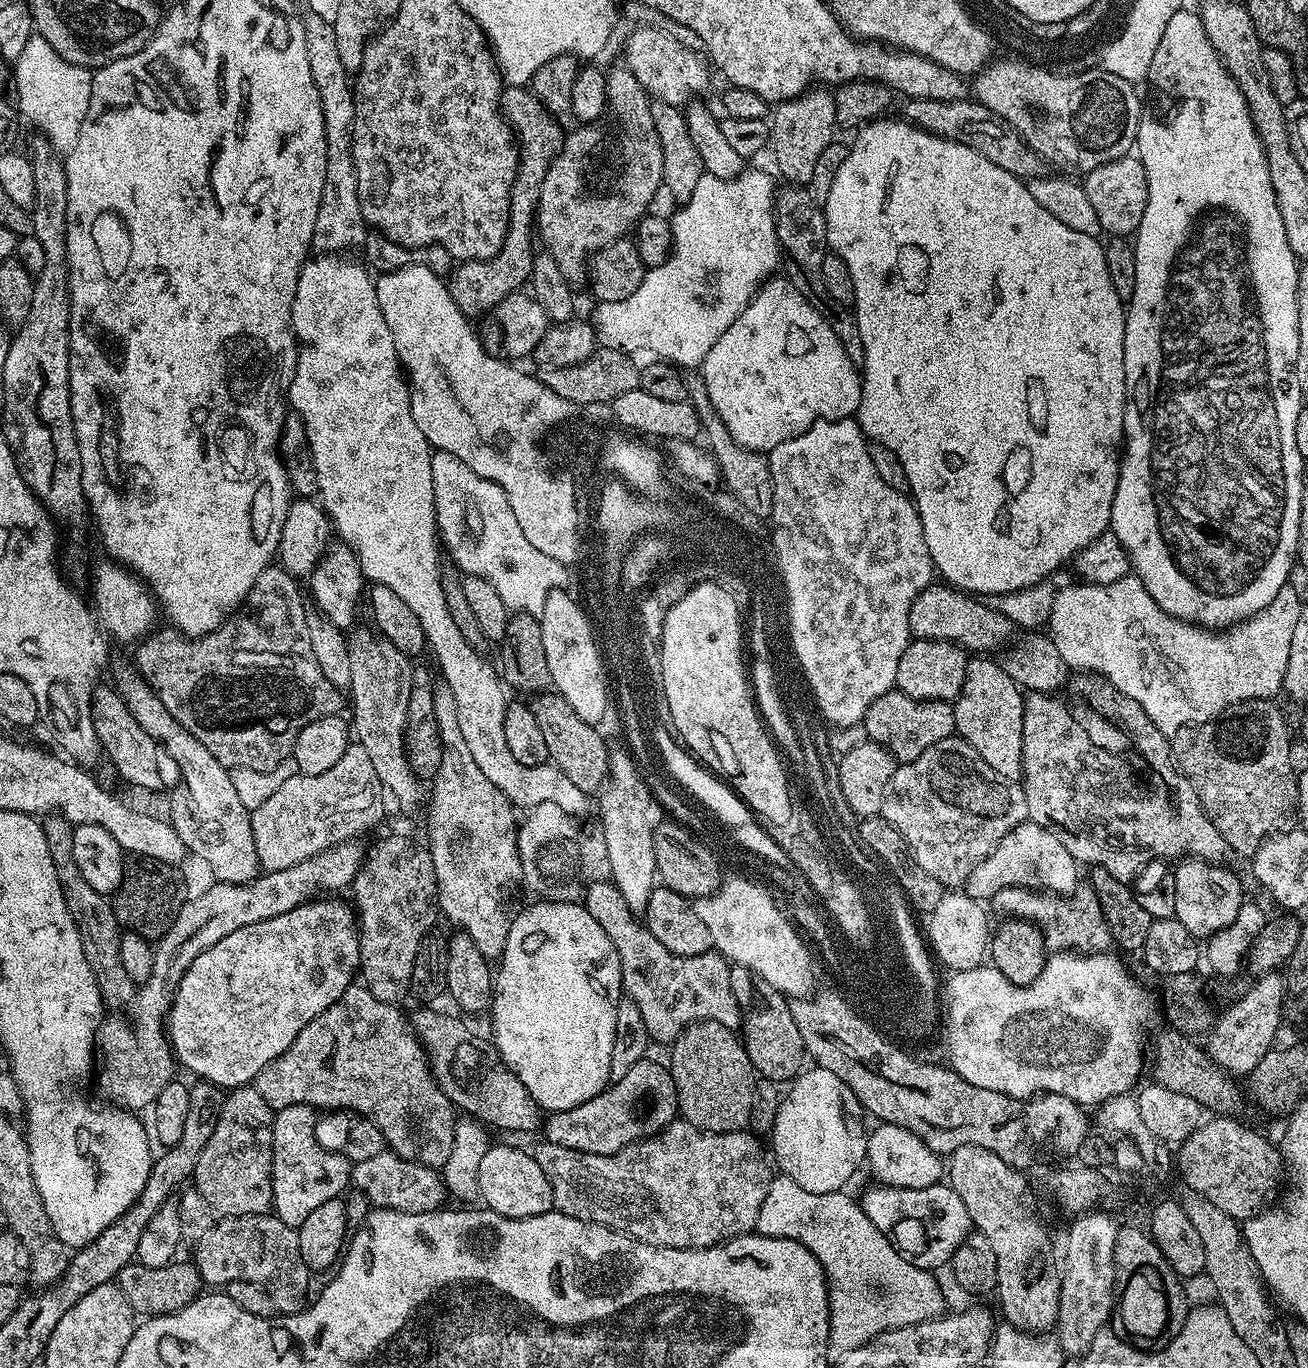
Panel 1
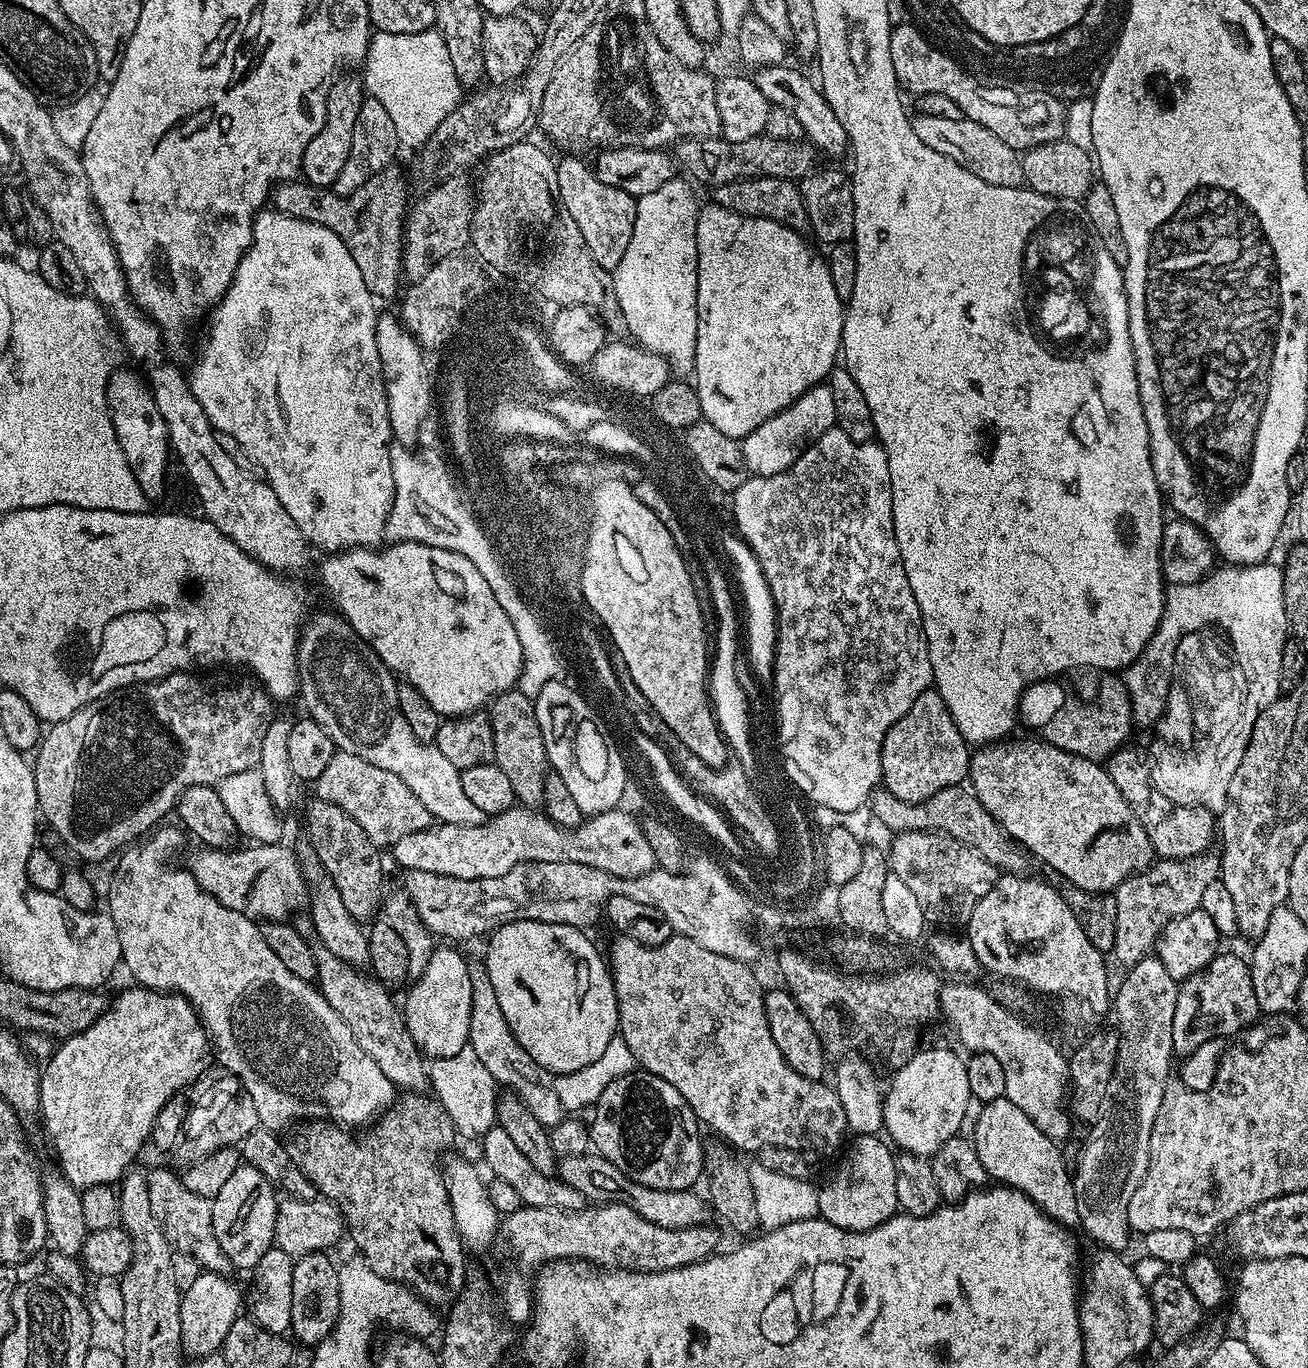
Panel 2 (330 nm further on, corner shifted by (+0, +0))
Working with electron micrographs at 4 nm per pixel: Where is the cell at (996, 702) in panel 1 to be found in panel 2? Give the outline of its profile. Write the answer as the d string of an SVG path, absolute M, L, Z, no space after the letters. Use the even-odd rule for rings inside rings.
M1008 738L1003 742L997 742L991 746L980 746L971 753L970 756L970 788L975 792L977 798L982 802L982 806L986 806L986 810L999 822L1001 828L1012 837L1013 841L1025 853L1037 856L1040 864L1054 866L1065 878L1070 878L1074 885L1080 886L1082 890L1088 892L1112 894L1115 893L1116 887L1129 876L1137 875L1149 867L1153 863L1154 853L1152 844L1146 838L1146 830L1142 826L1142 822L1134 814L1134 810L1130 810L1130 806L1126 802L1126 798L1122 798L1122 793L1118 790L1118 786L1114 786L1114 782L1110 778L1107 767L1103 763L1095 760L1087 760L1078 754L1070 754L1066 750L1058 750L1058 746L1054 746L1050 742L1039 738L1031 738L1032 740L1016 740L1017 738Z

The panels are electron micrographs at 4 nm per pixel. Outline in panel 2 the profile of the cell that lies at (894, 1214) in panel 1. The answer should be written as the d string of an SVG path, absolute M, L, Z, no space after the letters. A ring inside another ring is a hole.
M860 1135L852 1141L838 1158L841 1159L834 1173L819 1187L819 1210L821 1219L839 1229L865 1232L888 1221L899 1209L895 1189L896 1156L891 1145L879 1135Z

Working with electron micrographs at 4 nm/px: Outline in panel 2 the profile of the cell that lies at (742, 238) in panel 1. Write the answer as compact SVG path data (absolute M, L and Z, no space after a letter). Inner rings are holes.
M684 180L667 181L658 190L637 199L636 234L630 234L623 245L612 282L628 332L640 332L634 336L635 343L652 348L655 340L668 339L668 348L659 349L660 357L672 360L678 376L691 376L696 371L698 342L698 203L696 188Z

